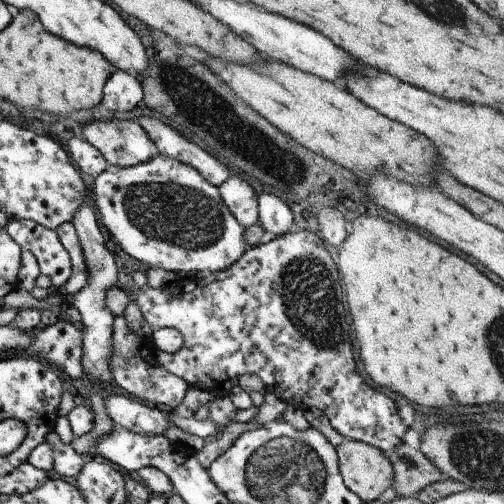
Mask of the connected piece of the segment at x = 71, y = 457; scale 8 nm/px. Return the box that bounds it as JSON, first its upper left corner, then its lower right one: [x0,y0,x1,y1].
[45,430,84,479]

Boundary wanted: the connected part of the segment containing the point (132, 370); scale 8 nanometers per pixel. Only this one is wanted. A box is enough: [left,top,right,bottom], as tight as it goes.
[104,285,189,408]

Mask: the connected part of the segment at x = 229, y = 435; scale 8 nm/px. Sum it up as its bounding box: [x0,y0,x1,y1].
[193,419,262,470]

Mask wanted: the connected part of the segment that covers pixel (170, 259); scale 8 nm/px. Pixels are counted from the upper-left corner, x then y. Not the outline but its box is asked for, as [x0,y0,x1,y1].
[91,152,247,275]

